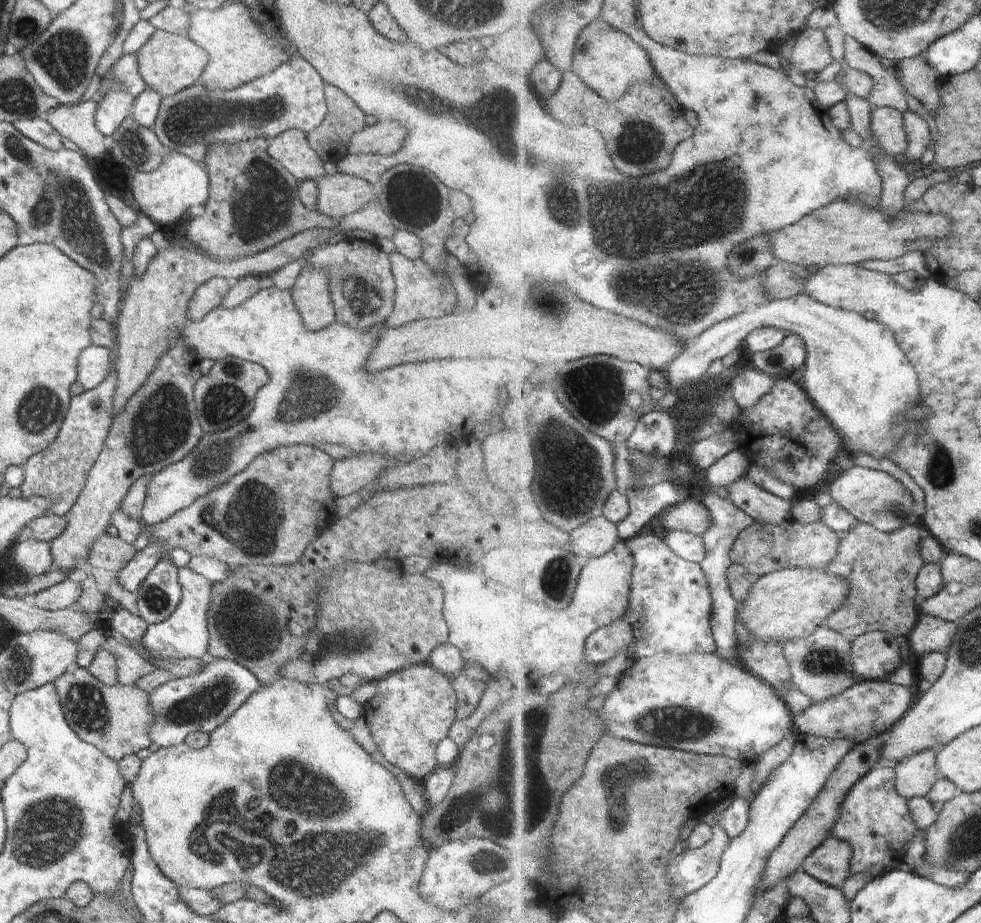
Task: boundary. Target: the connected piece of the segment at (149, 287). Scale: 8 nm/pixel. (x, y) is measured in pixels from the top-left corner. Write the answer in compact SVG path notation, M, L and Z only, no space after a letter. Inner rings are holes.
M328 229L304 231L275 247L261 253L238 259L212 259L206 252L192 252L186 248L159 248L156 256L149 262L147 271L134 279L128 288L122 310L115 322L117 330L117 361L115 362L117 383L113 396L112 418L117 417L126 406L128 399L142 388L149 379L158 361L181 338L181 332L188 322L187 304L195 290L212 277L224 277L229 282L248 275L269 276L288 263L303 257L306 252L316 250L330 241L322 235Z

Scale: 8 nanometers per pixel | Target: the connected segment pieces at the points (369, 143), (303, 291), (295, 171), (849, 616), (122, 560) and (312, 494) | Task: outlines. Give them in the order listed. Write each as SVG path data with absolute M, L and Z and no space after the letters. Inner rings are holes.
M380 121L375 125L364 127L354 134L347 146L352 155L384 155L398 152L404 146L406 130L400 122Z
M314 267L302 271L289 291L309 331L322 330L337 321L326 269Z
M288 129L280 136L268 140L267 151L296 180L315 181L326 176L323 162L317 152L310 148L305 132L298 129Z
M860 523L840 537L840 550L827 570L849 580L851 591L843 607L833 612L824 626L854 640L870 631L889 632L907 638L922 618L917 578L924 568L924 526L910 525L887 533L870 523Z
M105 533L97 538L97 542L91 547L87 568L94 571L104 570L116 576L117 572L124 568L137 552L132 543Z
M288 445L275 448L257 456L246 470L231 476L224 484L197 498L189 507L173 514L168 520L149 526L143 524L143 531L152 530L149 544L156 543L163 548L163 560L170 558L170 551L174 548L182 548L192 557L214 557L232 569L296 564L328 523L339 519L335 503L338 496L329 485L334 461L317 446Z

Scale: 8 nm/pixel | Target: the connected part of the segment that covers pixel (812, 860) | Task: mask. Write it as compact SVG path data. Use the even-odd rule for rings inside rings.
M832 836L804 861L802 870L818 880L842 888L852 875L854 855L849 840Z

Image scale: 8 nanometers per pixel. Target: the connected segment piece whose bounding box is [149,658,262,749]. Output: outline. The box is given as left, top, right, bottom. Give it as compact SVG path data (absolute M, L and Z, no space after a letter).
M207 658L194 674L173 678L149 694L155 712L155 721L149 732L153 748L177 747L193 732L210 734L261 686L254 674L241 664L223 658Z

